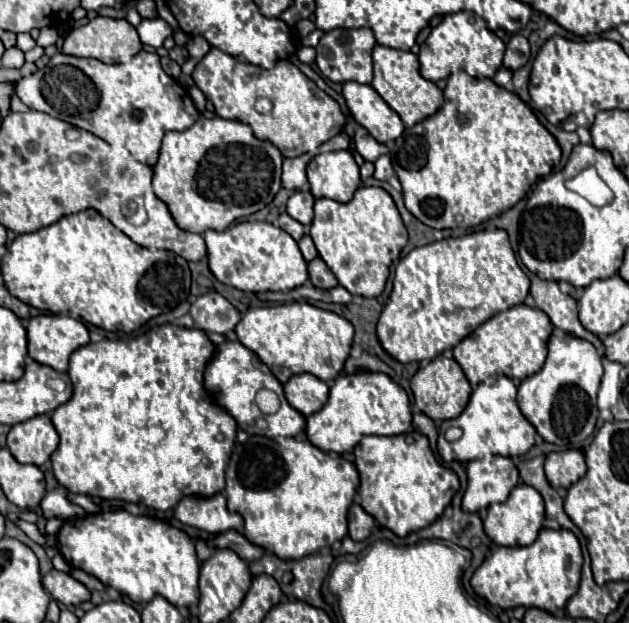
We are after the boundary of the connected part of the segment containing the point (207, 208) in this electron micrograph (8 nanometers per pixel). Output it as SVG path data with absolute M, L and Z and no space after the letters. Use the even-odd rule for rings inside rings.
M201 116L191 128L183 132L167 132L159 152L159 162L153 166L153 190L169 204L175 222L189 232L203 234L205 230L225 230L237 218L255 214L271 204L281 190L281 166L283 154L269 140L259 140L245 122L225 120L219 116Z

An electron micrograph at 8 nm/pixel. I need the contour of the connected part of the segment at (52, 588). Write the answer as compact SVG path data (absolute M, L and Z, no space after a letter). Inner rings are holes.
M59 570L47 572L43 576L43 586L63 606L79 606L91 600L91 592L87 590L85 584L77 582L71 574L65 574Z

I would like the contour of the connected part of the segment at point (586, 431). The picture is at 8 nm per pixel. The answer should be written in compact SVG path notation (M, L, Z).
M553 334L547 342L547 350L549 354L543 368L519 384L517 404L523 416L547 442L567 448L593 434L593 426L599 416L595 398L603 364L591 342L571 334Z

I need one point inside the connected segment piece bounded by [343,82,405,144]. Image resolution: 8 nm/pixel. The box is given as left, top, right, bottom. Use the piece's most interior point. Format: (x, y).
(368, 108)

